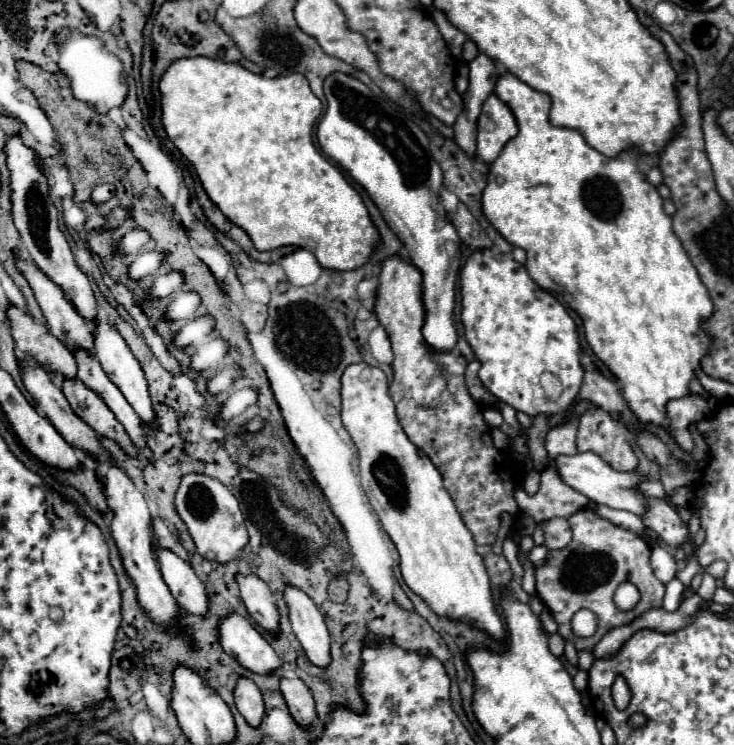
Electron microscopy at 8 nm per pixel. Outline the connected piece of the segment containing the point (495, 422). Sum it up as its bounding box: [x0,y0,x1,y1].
[483,407,503,427]

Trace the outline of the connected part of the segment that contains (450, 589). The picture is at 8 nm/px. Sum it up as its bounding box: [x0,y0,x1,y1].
[341,363,505,639]

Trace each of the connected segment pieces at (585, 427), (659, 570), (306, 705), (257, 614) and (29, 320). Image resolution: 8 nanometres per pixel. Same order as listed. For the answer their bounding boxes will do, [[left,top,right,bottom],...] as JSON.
[[577,407,639,471],[651,547,677,583],[281,679,317,729],[239,575,279,633],[5,305,77,379]]

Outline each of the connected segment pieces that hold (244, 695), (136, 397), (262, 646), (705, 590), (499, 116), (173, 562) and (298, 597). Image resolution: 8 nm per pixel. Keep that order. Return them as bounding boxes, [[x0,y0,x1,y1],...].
[[235,679,265,727],[93,321,157,427],[219,615,281,675],[697,571,717,599],[477,95,517,161],[157,551,209,617],[285,587,331,669]]

